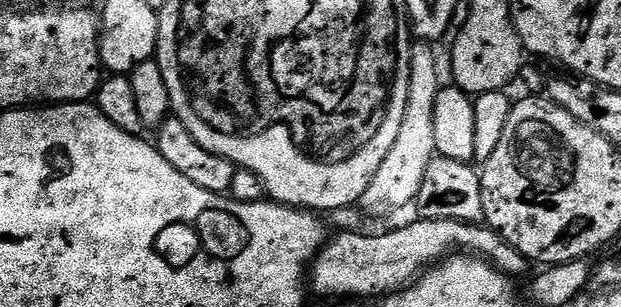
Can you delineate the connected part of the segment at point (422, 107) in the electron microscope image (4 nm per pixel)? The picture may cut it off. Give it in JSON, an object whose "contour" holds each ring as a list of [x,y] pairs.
{"contour":[[[413,42],[411,49],[410,75],[406,78],[407,103],[403,106],[403,121],[398,125],[397,140],[390,149],[389,156],[382,161],[381,168],[374,173],[370,185],[359,201],[363,214],[382,217],[392,211],[408,208],[415,202],[422,187],[426,167],[435,158],[433,111],[434,101],[442,86],[436,57],[429,42]]]}

